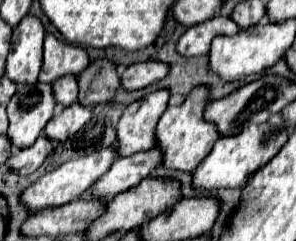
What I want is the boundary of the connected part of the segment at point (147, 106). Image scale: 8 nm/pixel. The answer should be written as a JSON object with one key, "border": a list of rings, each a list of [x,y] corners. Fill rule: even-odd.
{"border":[[[161,89],[131,103],[123,111],[115,129],[115,149],[119,157],[129,157],[133,153],[147,151],[155,145],[155,127],[159,117],[167,109],[167,101],[169,91]]]}

